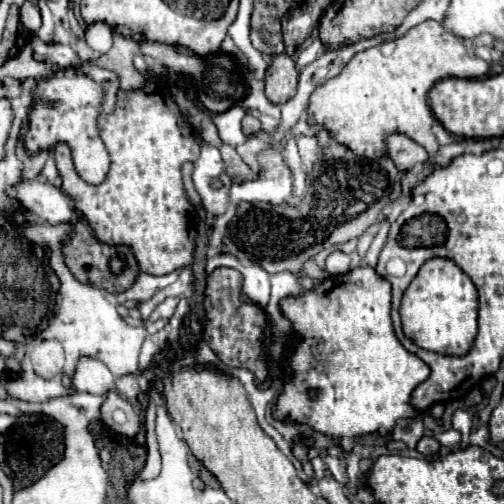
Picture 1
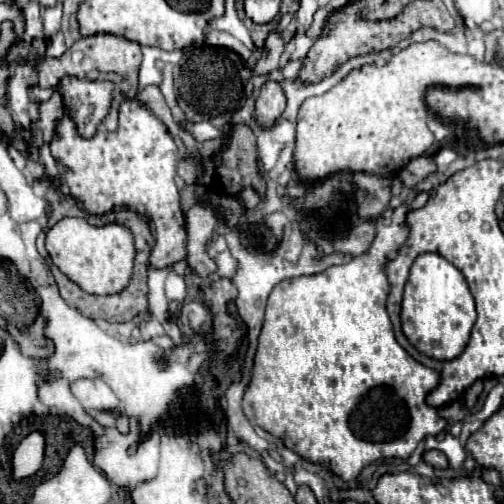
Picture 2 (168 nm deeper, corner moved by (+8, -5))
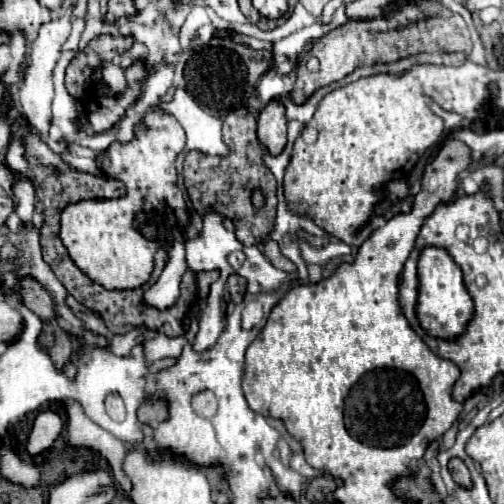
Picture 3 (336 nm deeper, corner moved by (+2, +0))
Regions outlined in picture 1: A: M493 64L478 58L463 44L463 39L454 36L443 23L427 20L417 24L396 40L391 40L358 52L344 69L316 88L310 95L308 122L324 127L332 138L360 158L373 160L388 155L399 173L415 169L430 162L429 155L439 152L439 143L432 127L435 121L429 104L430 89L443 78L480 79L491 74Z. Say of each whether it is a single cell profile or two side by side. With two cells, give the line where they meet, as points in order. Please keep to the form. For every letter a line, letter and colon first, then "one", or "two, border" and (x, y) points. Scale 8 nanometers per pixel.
A: two, border (387, 154), (386, 140), (394, 133), (407, 135), (419, 143), (429, 154)

